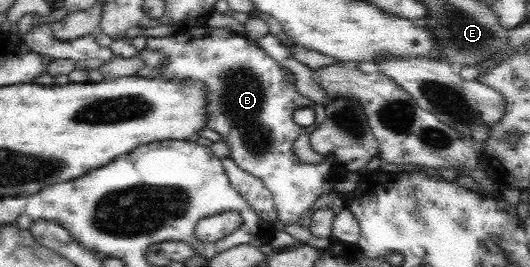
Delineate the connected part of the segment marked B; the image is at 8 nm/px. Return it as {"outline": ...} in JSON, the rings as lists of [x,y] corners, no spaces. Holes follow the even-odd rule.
{"outline":[[[228,27],[190,28],[185,34],[165,36],[165,38],[149,38],[146,40],[145,49],[159,50],[170,58],[170,64],[163,69],[151,70],[145,67],[135,72],[135,77],[147,77],[150,80],[161,80],[169,82],[183,82],[199,80],[199,85],[207,88],[207,124],[203,128],[209,128],[219,134],[221,142],[229,149],[228,157],[243,172],[259,178],[273,195],[275,210],[279,213],[280,227],[287,224],[299,224],[299,221],[307,212],[312,210],[312,204],[320,194],[331,193],[337,184],[347,176],[348,170],[331,155],[323,155],[323,160],[317,163],[300,162],[293,153],[293,143],[299,136],[307,134],[310,136],[318,128],[326,117],[325,106],[317,105],[307,96],[301,95],[291,84],[288,77],[295,76],[294,73],[281,66],[275,58],[271,58],[264,50],[259,48],[255,42],[239,36]],[[299,106],[313,108],[317,112],[317,120],[311,128],[297,128],[291,120],[293,110]]]}

